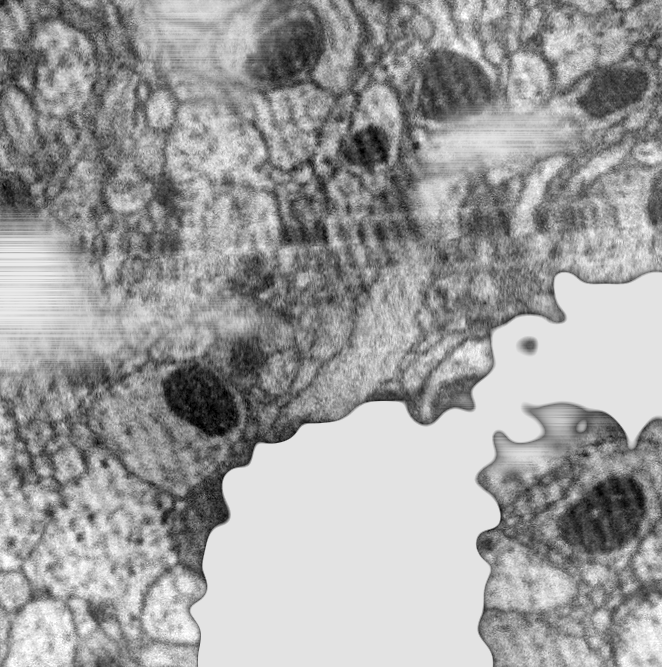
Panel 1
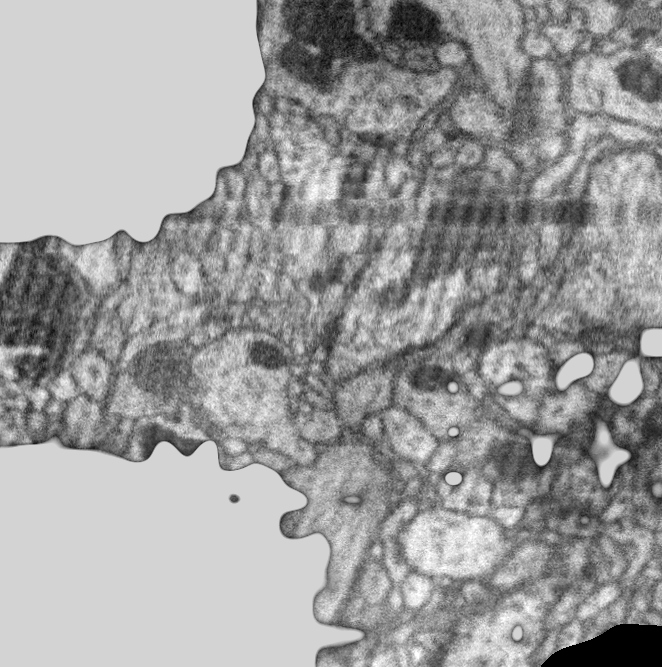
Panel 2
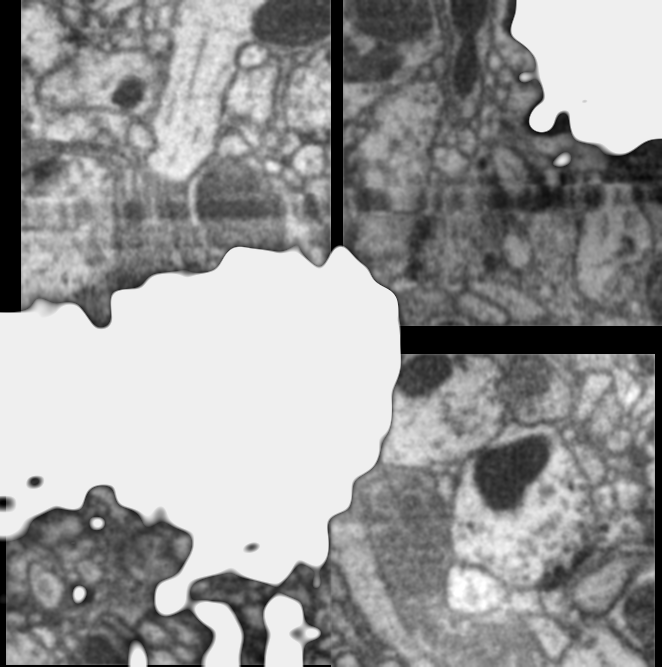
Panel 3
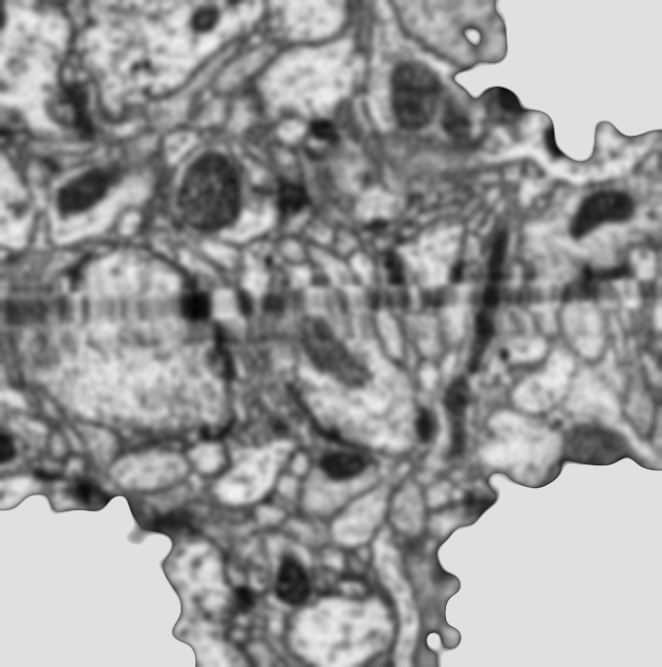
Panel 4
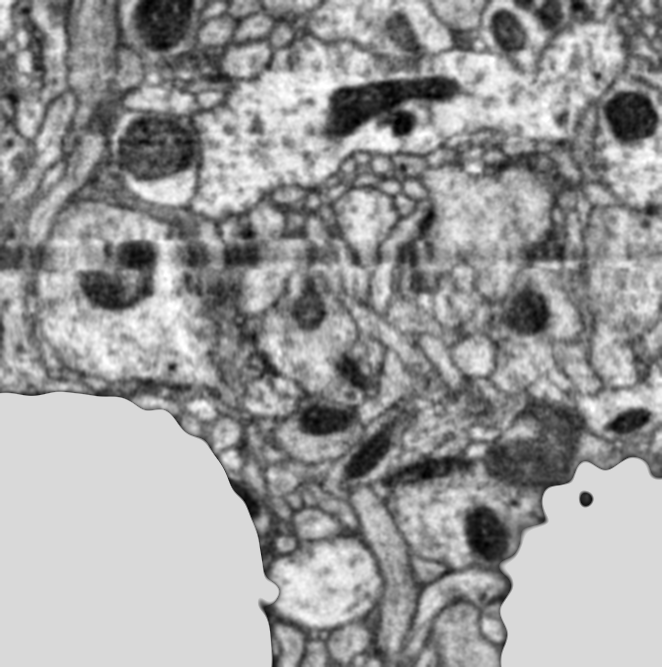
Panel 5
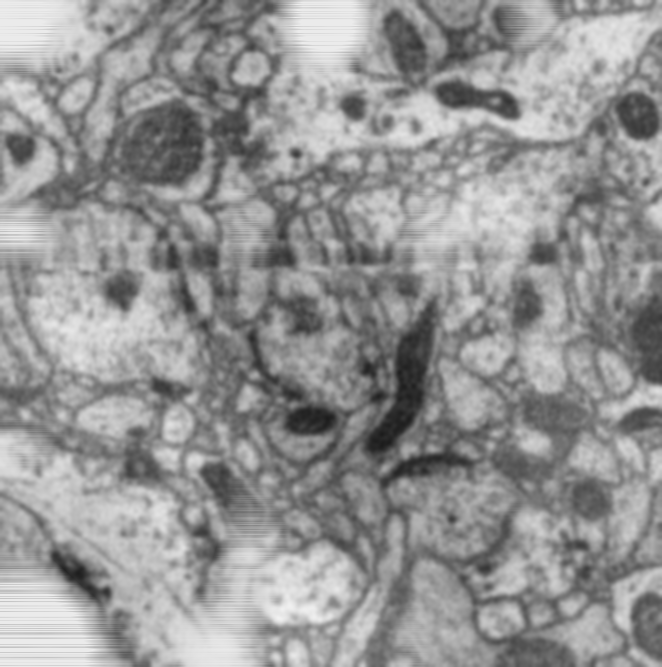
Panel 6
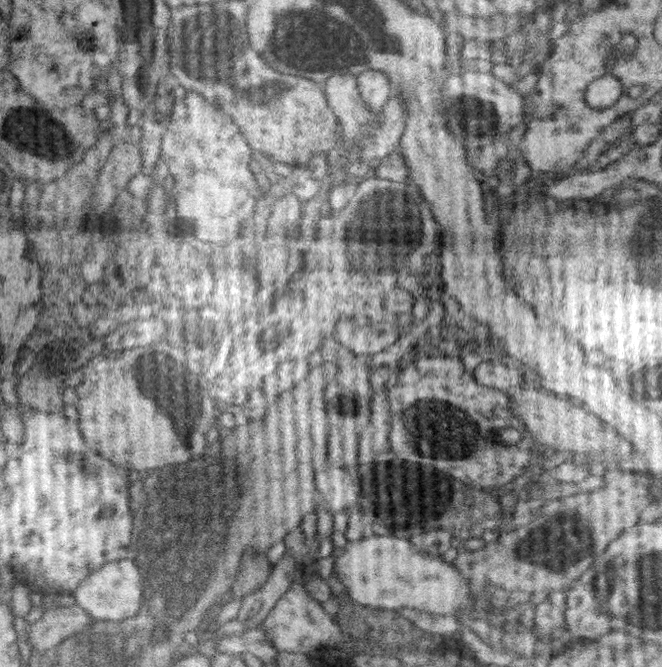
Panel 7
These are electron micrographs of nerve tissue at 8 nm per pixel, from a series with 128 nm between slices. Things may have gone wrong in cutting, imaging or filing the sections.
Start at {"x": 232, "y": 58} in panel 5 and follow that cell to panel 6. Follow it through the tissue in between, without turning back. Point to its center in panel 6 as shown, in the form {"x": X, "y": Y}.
{"x": 251, "y": 69}

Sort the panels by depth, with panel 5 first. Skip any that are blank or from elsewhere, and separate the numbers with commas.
5, 6, 4, 2, 3, 7, 1

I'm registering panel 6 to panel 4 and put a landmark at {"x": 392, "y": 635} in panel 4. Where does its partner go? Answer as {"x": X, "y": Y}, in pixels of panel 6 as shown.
{"x": 341, "y": 592}

